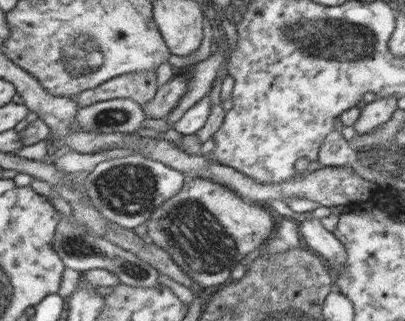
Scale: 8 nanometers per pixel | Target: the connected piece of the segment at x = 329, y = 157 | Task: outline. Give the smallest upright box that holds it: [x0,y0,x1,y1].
[318,129,359,169]

